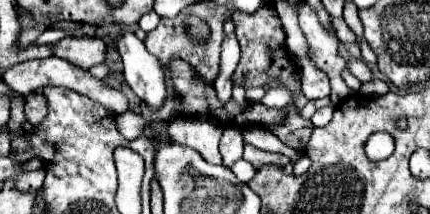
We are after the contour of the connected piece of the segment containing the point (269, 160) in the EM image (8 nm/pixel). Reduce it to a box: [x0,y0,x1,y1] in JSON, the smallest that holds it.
[244,145,290,171]

